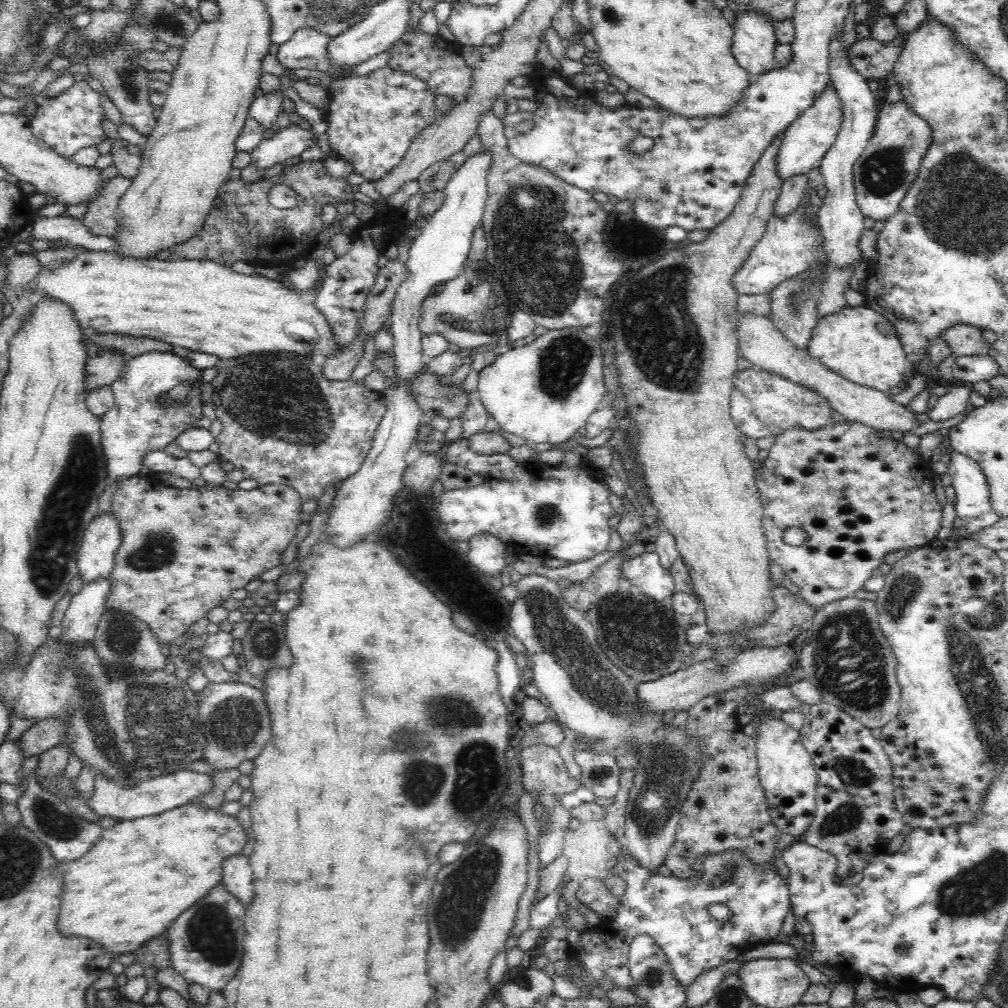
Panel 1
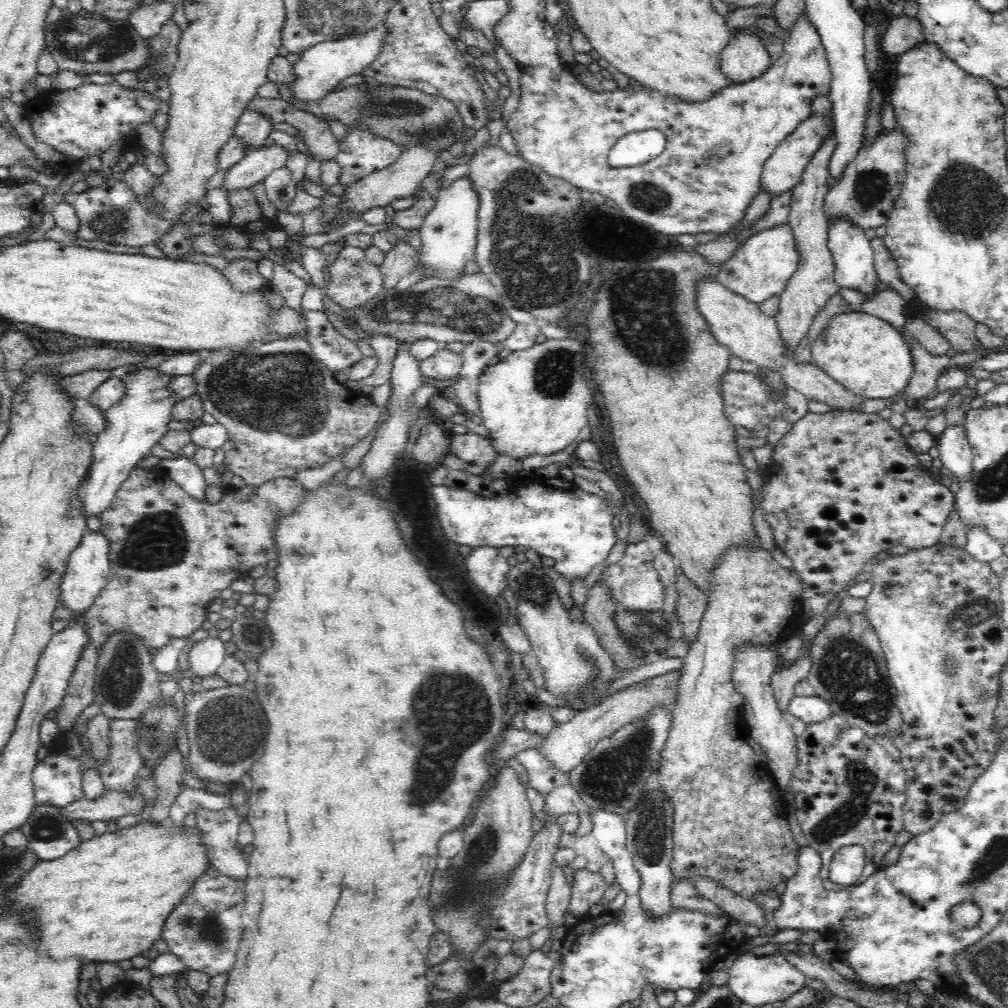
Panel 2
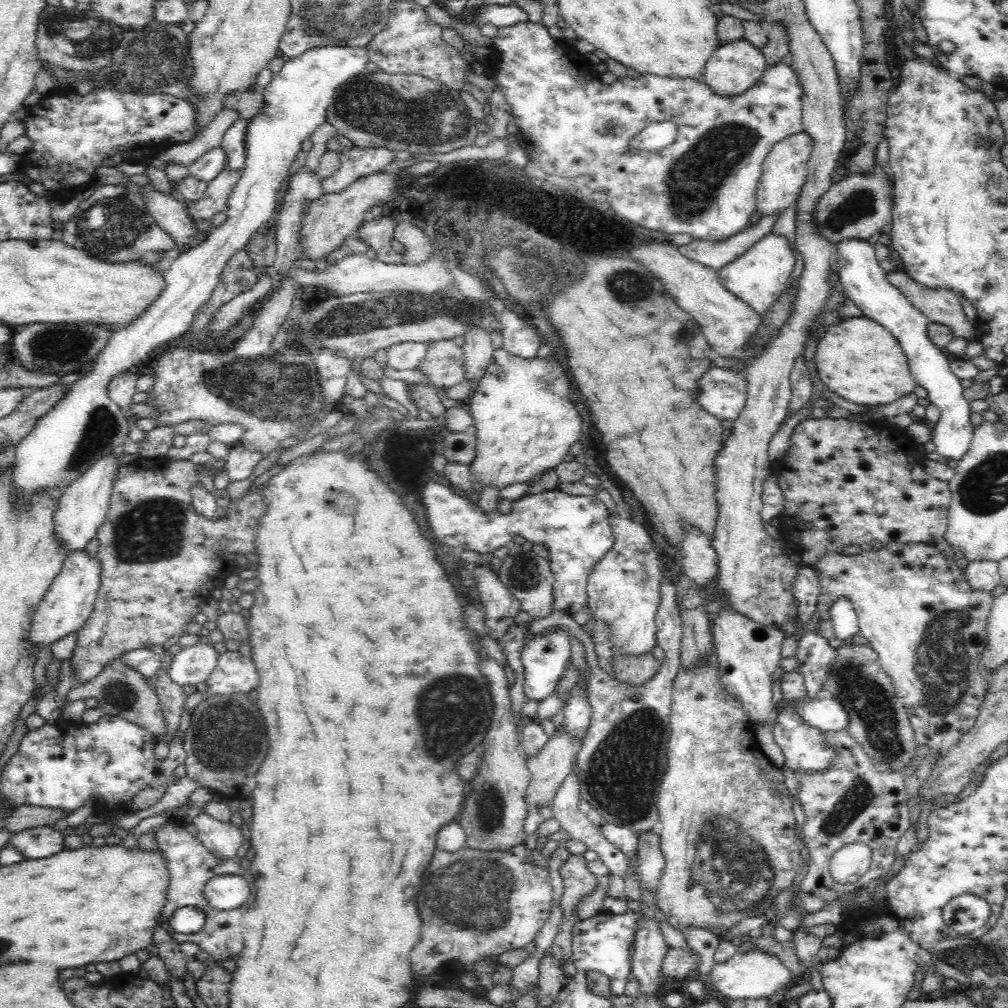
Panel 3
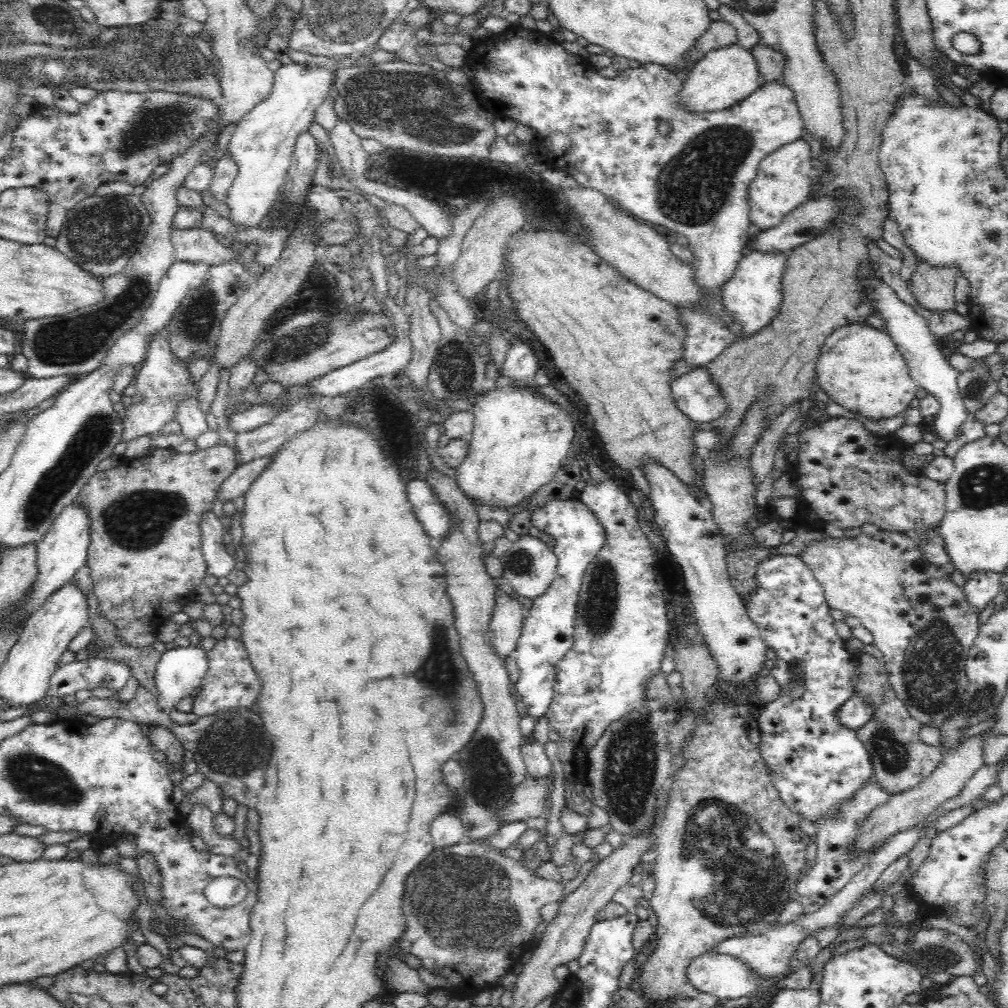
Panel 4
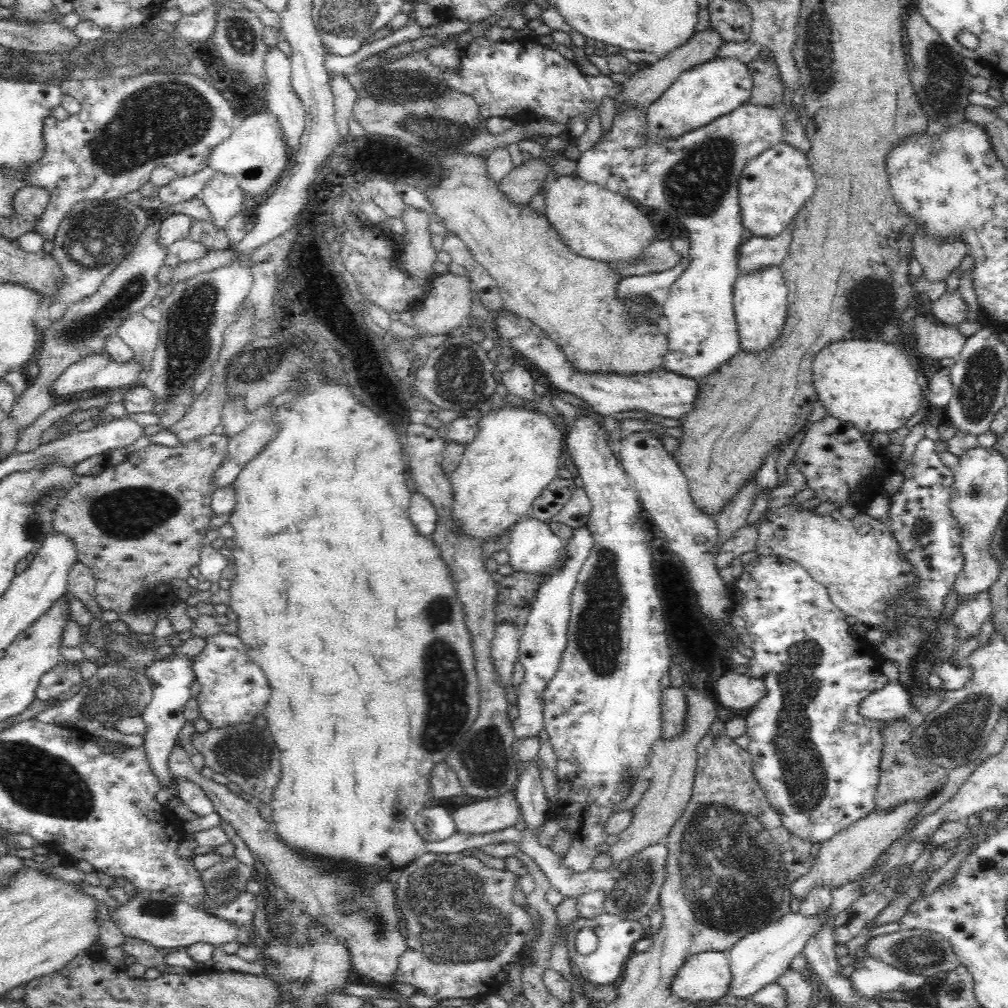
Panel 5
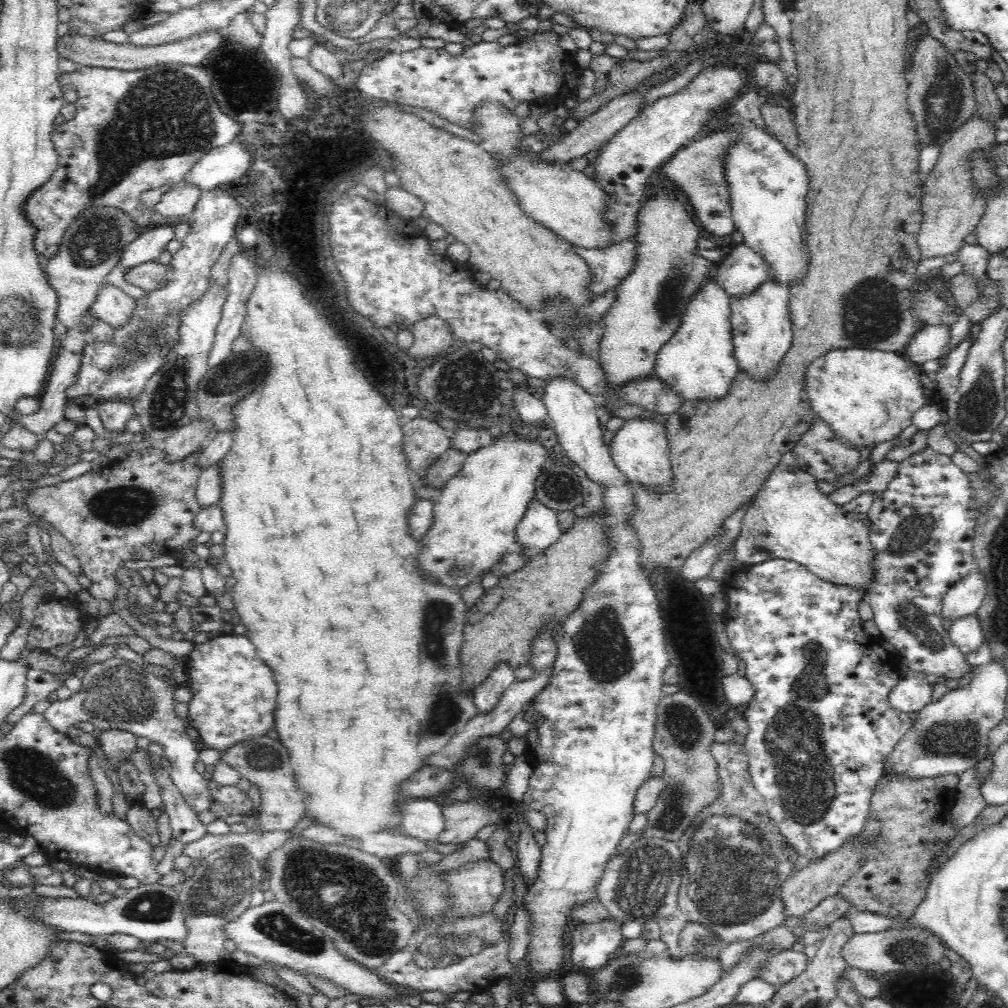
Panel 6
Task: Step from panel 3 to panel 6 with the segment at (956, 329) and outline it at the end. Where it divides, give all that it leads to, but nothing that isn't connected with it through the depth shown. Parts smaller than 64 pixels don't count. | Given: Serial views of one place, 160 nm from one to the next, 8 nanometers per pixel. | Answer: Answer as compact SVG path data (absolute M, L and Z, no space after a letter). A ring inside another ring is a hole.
M974 114L968 122L965 122L950 138L944 142L940 149L940 156L934 165L934 168L923 178L923 193L921 196L921 211L923 221L917 236L917 245L922 258L936 258L943 256L956 255L965 243L964 239L969 234L974 234L977 224L981 221L984 210L987 206L984 197L974 197L972 189L970 189L970 171L966 169L968 164L968 156L978 150L978 148L986 148L992 140L994 140L996 127L994 123L988 123L984 119L980 119Z

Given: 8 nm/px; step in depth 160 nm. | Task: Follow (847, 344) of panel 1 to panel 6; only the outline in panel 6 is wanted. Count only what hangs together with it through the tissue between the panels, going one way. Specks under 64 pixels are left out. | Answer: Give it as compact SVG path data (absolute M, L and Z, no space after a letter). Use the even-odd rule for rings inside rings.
M850 347L850 350L832 349L822 355L810 364L806 372L807 398L816 416L827 422L834 434L846 445L874 447L878 443L898 437L910 426L914 412L926 404L924 387L919 381L920 371L902 353Z

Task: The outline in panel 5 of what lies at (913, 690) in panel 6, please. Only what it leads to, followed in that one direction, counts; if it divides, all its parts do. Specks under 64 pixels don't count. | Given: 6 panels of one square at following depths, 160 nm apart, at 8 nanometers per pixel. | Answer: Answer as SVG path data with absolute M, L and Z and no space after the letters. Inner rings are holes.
M888 683L880 690L870 692L858 704L858 713L870 721L894 720L894 718L903 718L911 712L910 695L900 683Z

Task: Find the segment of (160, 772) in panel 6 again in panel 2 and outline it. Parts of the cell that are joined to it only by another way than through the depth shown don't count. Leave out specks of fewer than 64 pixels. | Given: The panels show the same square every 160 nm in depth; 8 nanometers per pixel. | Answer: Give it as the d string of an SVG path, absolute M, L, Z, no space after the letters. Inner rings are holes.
M208 636L191 644L189 667L195 674L205 677L217 670L227 655L224 643L219 636Z

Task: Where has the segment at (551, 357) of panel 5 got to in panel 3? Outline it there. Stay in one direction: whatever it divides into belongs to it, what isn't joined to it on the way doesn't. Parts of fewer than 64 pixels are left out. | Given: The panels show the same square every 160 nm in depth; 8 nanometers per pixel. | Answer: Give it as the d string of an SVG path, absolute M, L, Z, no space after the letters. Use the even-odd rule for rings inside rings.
M711 367L699 379L697 404L720 421L736 420L746 401L744 376Z

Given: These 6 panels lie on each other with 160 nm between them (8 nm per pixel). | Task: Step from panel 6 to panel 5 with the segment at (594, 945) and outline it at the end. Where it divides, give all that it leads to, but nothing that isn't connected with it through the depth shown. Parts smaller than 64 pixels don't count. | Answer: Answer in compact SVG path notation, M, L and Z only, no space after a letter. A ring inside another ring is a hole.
M600 914L598 917L586 919L582 916L572 923L570 932L567 932L567 950L569 957L576 962L576 966L580 968L581 980L592 985L617 985L621 980L622 969L621 966L625 964L626 960L634 952L633 946L636 941L644 937L644 930L638 921L626 921L615 915ZM588 928L594 931L594 935L598 937L598 946L594 952L590 954L580 954L576 948L576 934L580 930Z

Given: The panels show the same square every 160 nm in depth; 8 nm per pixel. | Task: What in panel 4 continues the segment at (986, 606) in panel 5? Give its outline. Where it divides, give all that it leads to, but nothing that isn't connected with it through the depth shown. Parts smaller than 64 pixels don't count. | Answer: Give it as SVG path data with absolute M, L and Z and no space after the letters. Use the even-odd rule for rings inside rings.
M982 570L968 578L963 586L966 598L971 605L978 610L984 610L986 604L993 600L1000 592L1002 574L992 573L991 570Z

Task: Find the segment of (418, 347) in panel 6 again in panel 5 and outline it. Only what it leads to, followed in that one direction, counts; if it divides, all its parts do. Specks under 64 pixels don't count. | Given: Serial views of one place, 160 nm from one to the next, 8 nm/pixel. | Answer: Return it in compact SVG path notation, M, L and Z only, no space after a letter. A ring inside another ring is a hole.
M469 272L465 274L452 274L442 278L434 278L432 282L434 290L430 297L427 297L424 304L418 311L414 311L412 321L415 329L421 333L436 335L447 335L452 328L464 324L465 318L472 312L473 291L472 281Z

